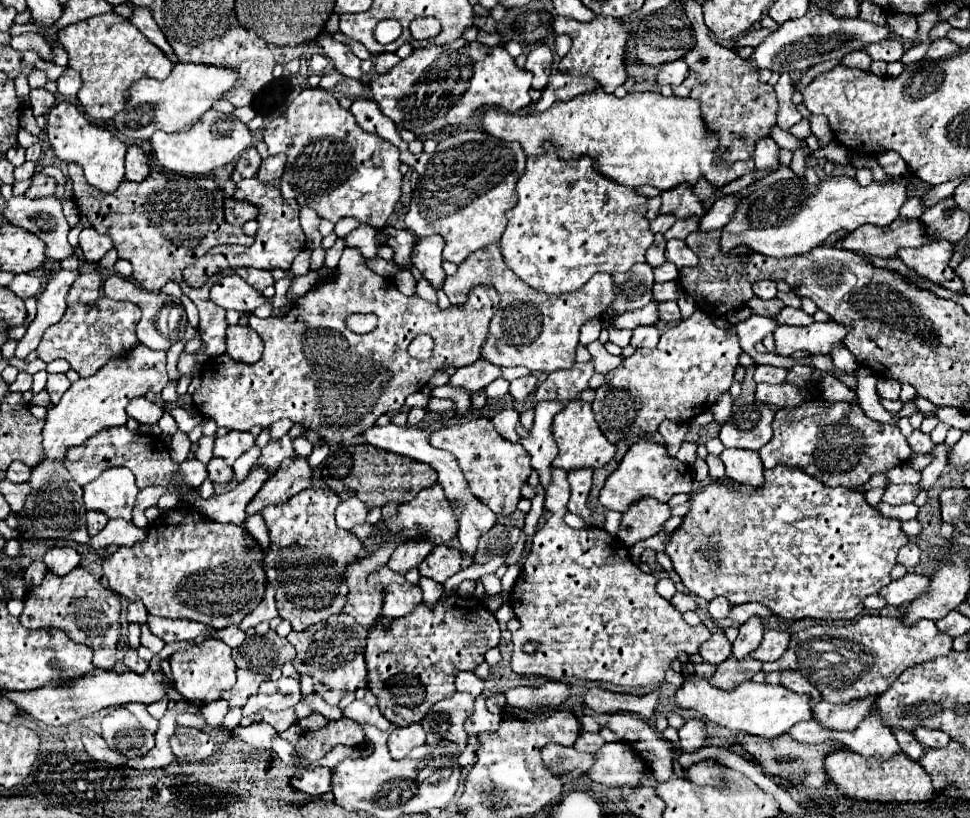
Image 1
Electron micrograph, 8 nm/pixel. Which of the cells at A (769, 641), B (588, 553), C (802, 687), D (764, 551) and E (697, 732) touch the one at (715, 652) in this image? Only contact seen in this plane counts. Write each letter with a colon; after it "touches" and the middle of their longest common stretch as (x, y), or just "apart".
A: apart
B: touches (703, 642)
C: apart
D: apart
E: apart

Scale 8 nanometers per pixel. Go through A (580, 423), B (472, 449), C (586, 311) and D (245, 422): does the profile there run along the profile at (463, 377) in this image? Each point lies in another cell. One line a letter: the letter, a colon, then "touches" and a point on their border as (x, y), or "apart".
A: apart
B: apart
C: touches (489, 362)
D: touches (469, 365)

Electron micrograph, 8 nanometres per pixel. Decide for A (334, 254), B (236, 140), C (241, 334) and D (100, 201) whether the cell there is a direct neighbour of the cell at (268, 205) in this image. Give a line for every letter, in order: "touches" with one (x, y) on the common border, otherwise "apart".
A: apart
B: apart
C: apart
D: touches (204, 255)

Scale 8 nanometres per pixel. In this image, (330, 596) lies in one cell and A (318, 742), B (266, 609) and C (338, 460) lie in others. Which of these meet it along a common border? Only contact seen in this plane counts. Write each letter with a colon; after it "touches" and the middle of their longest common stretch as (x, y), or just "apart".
A: apart
B: touches (274, 596)
C: touches (334, 493)

